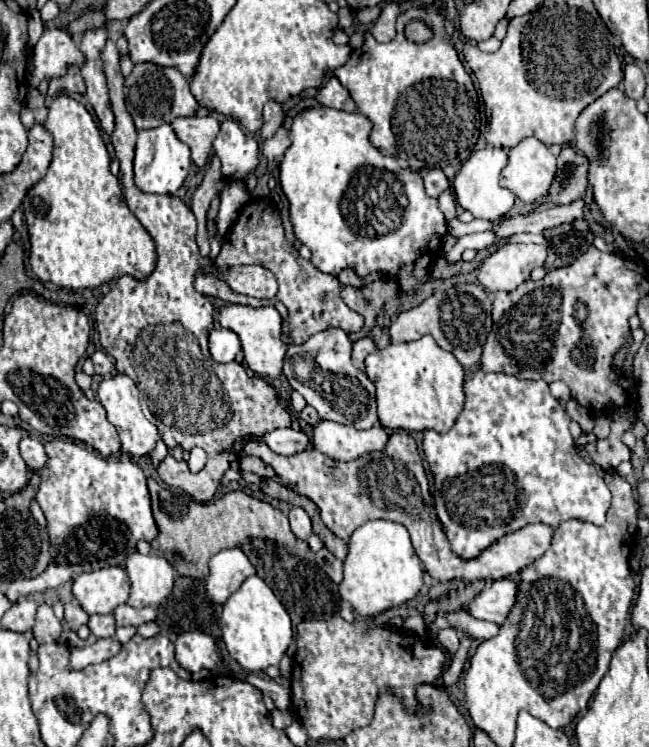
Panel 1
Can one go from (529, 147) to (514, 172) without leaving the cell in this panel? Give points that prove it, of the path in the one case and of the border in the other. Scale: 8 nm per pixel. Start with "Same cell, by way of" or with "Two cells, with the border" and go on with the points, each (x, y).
Same cell, by way of (526, 160)

